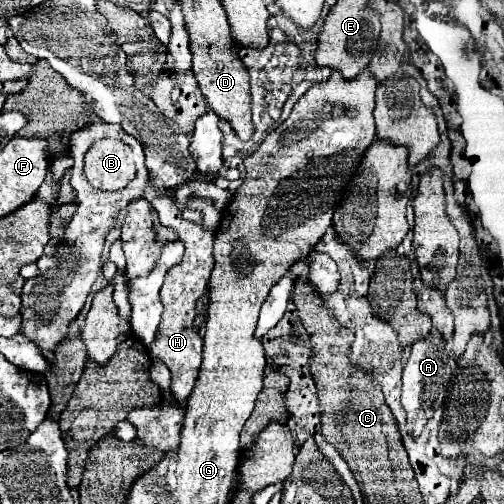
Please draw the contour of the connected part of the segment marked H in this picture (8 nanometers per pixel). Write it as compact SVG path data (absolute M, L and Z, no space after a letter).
M156 196L152 200L154 210L158 212L158 218L162 222L162 226L174 228L178 238L186 244L186 252L184 258L178 266L174 266L172 270L168 270L166 278L164 278L164 286L160 290L160 300L164 304L164 312L162 312L162 322L158 326L156 338L154 342L148 346L148 352L152 358L162 360L170 372L172 372L172 394L174 398L178 398L178 404L186 404L192 388L198 380L198 372L202 366L202 336L198 332L198 328L194 326L194 320L198 316L196 310L196 302L202 298L202 294L208 290L208 280L214 268L214 230L206 230L200 224L192 224L188 220L184 220L180 216L180 208L174 204L174 200L170 196Z

